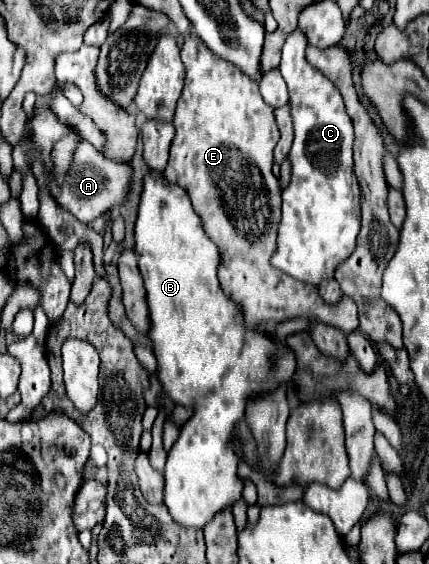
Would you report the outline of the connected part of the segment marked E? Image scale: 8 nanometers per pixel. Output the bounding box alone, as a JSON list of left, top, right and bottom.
[165,37,359,333]

